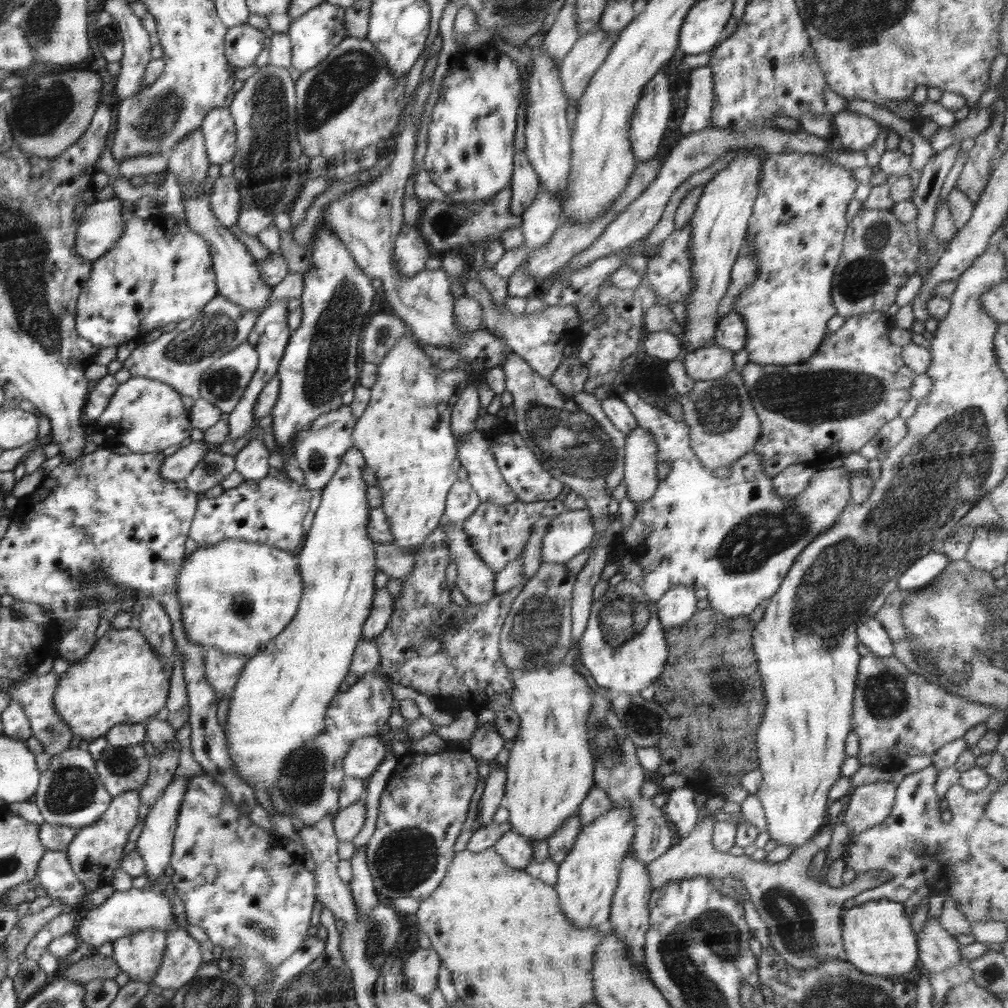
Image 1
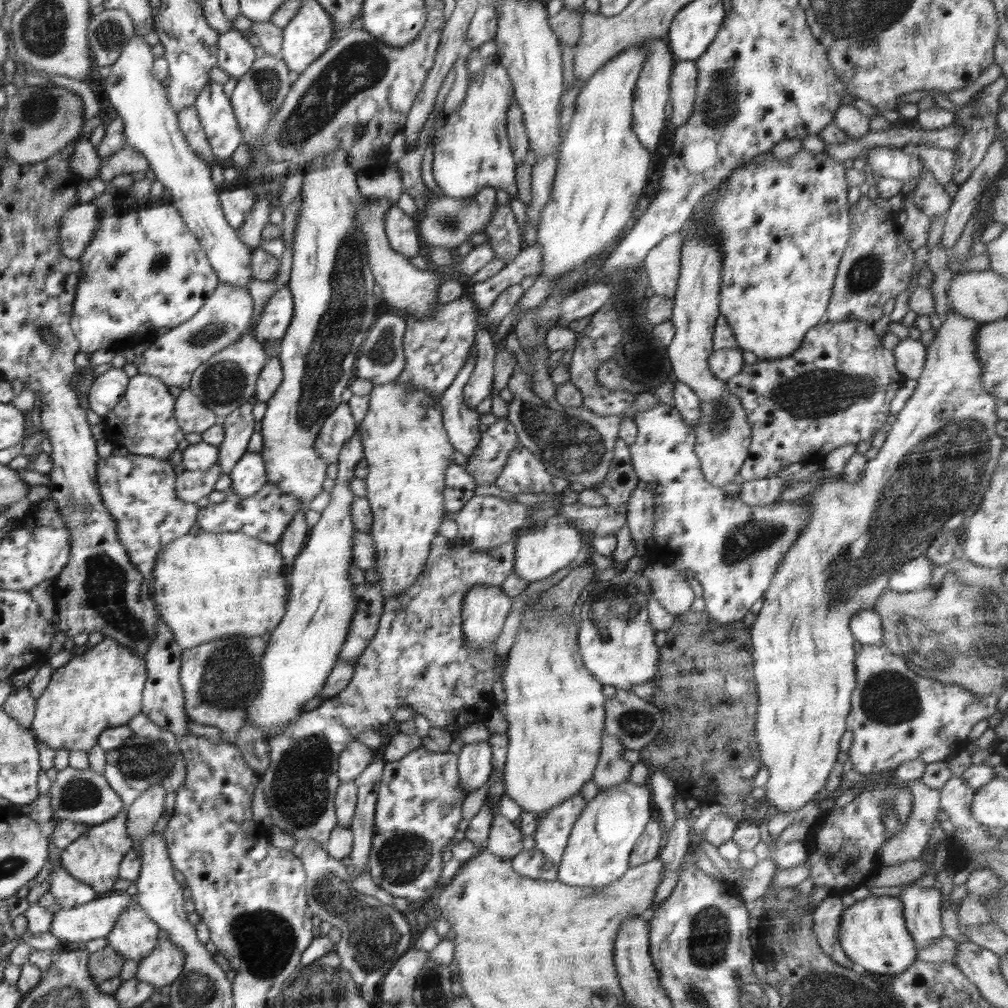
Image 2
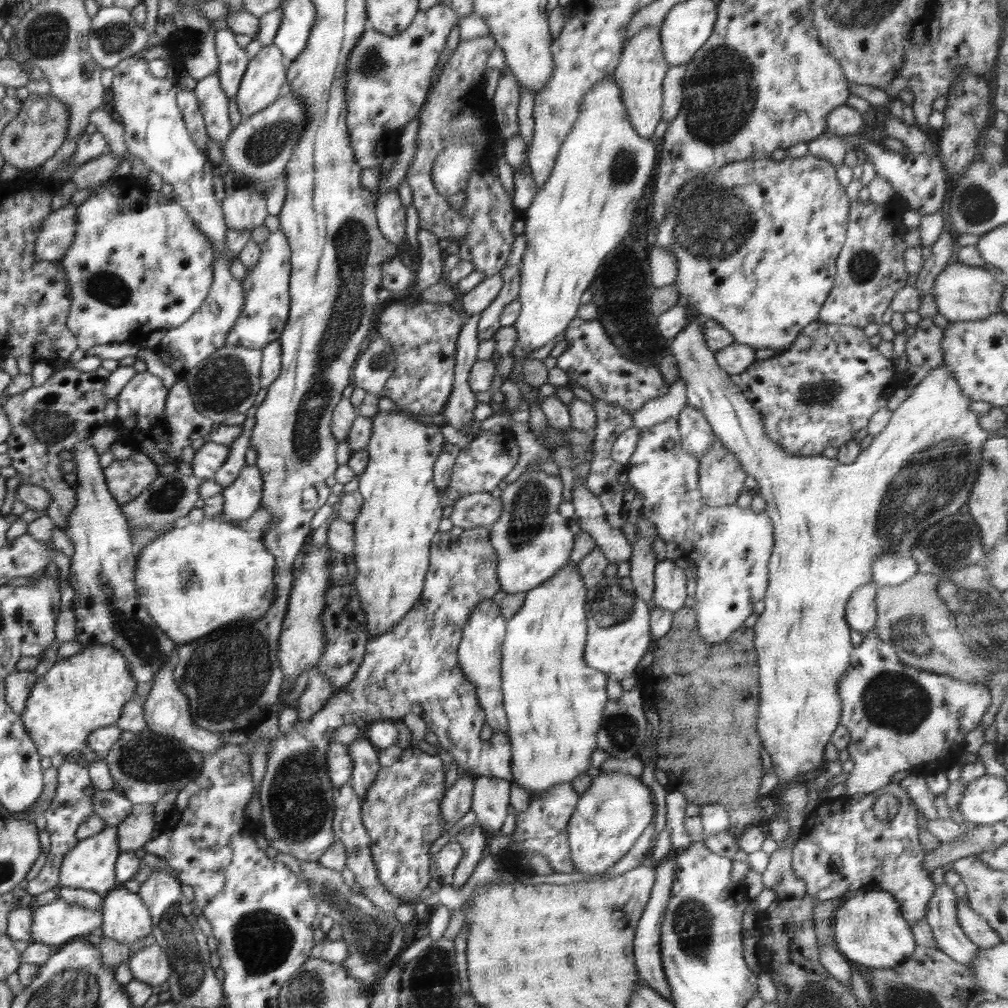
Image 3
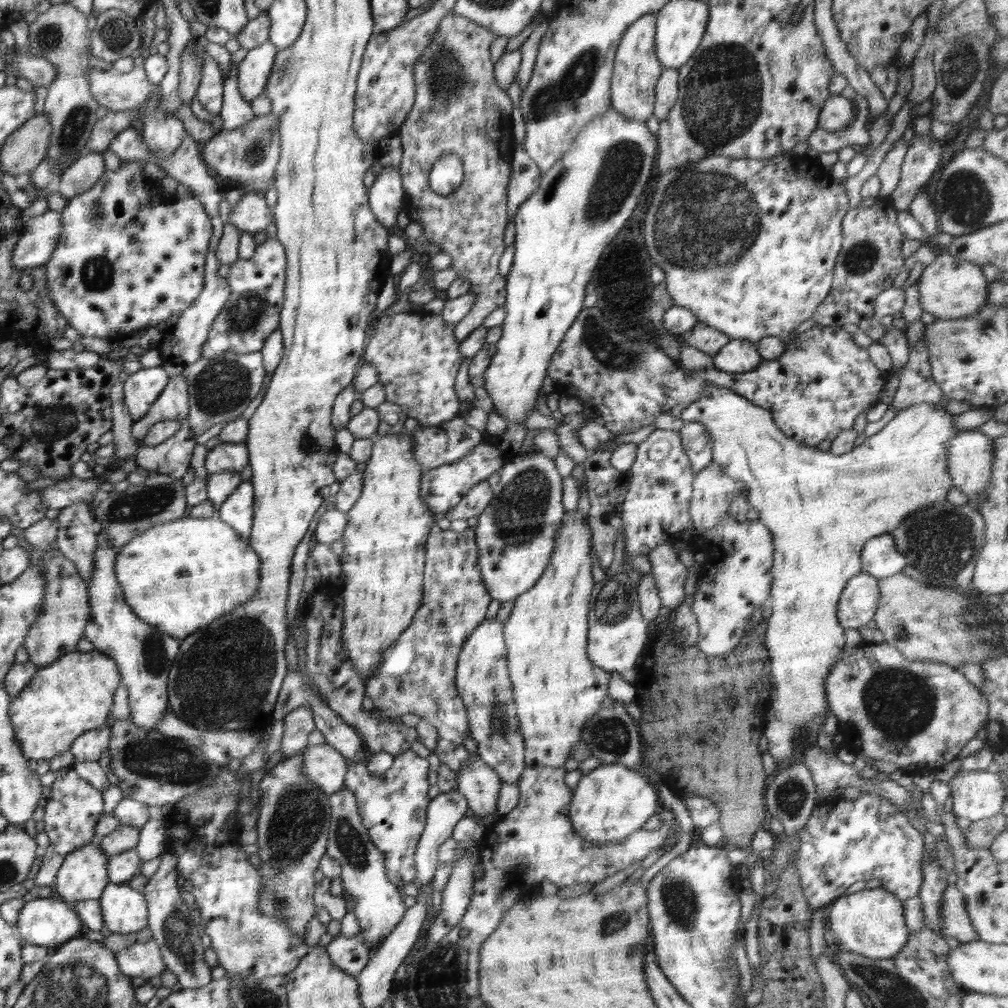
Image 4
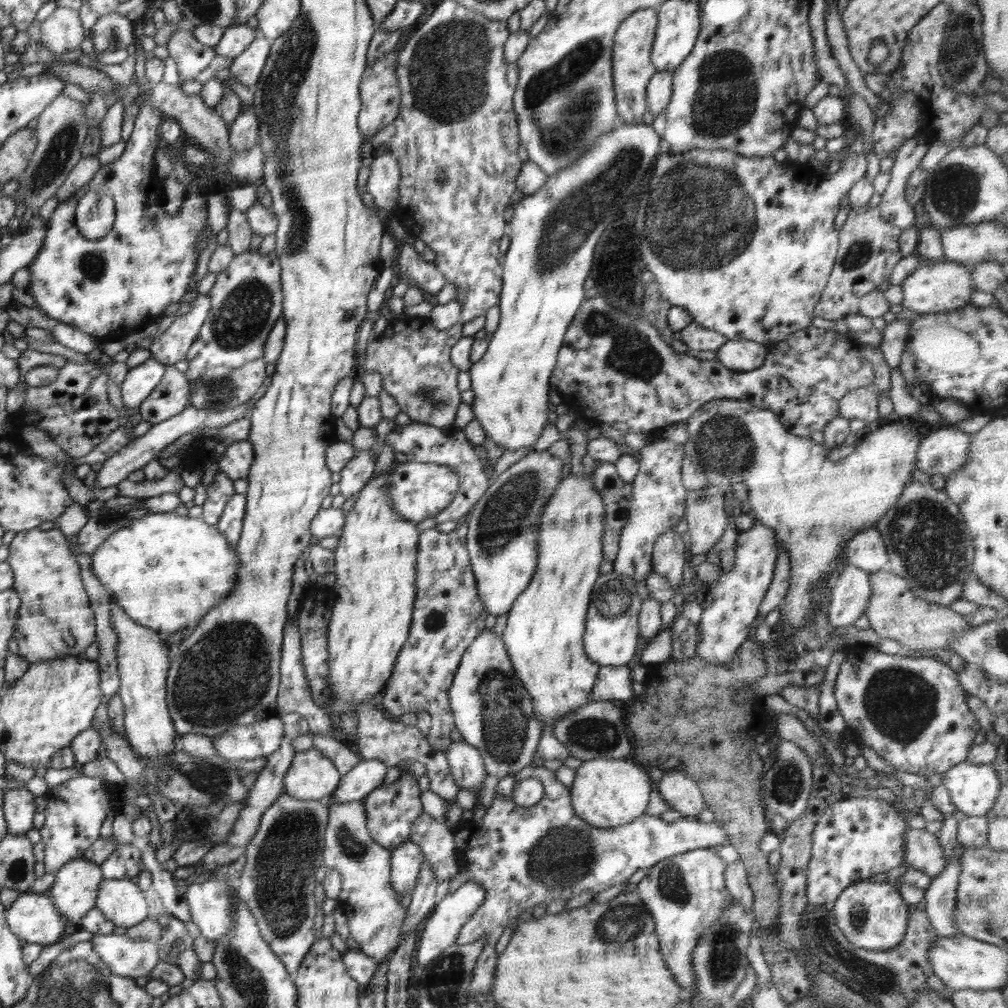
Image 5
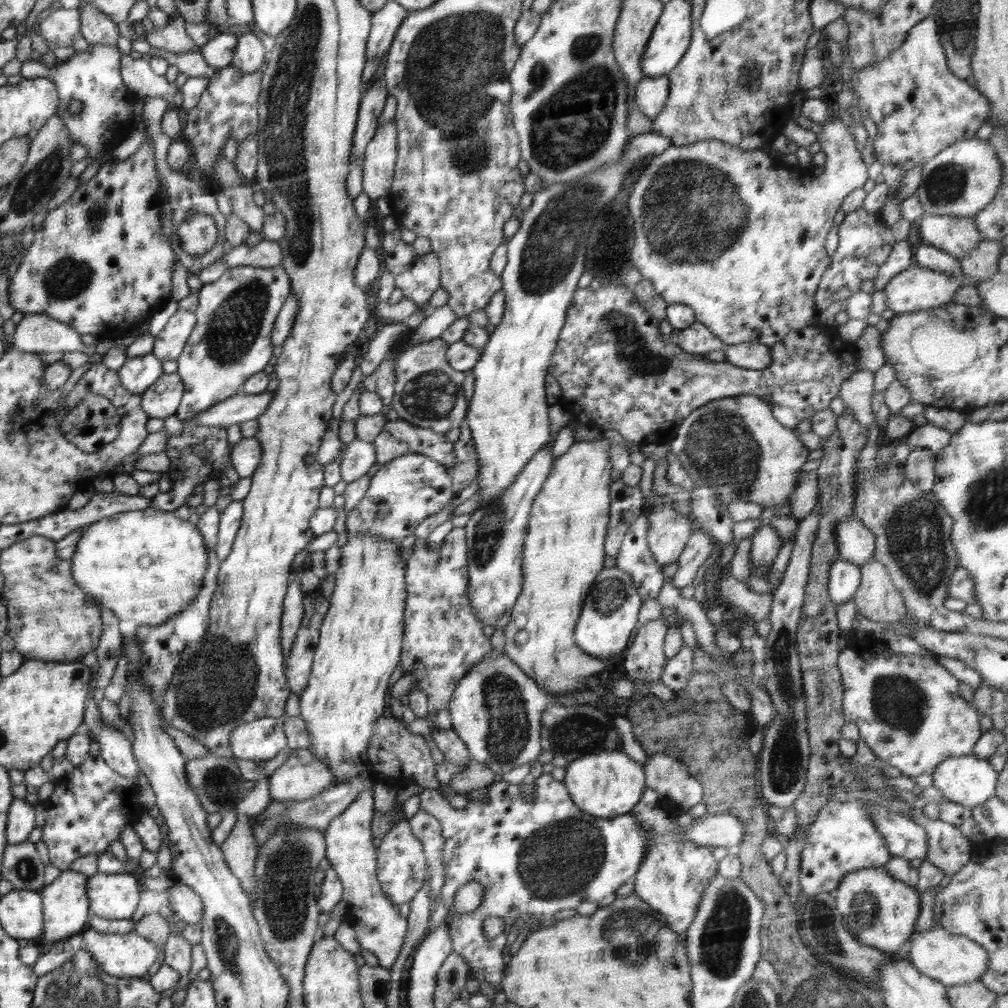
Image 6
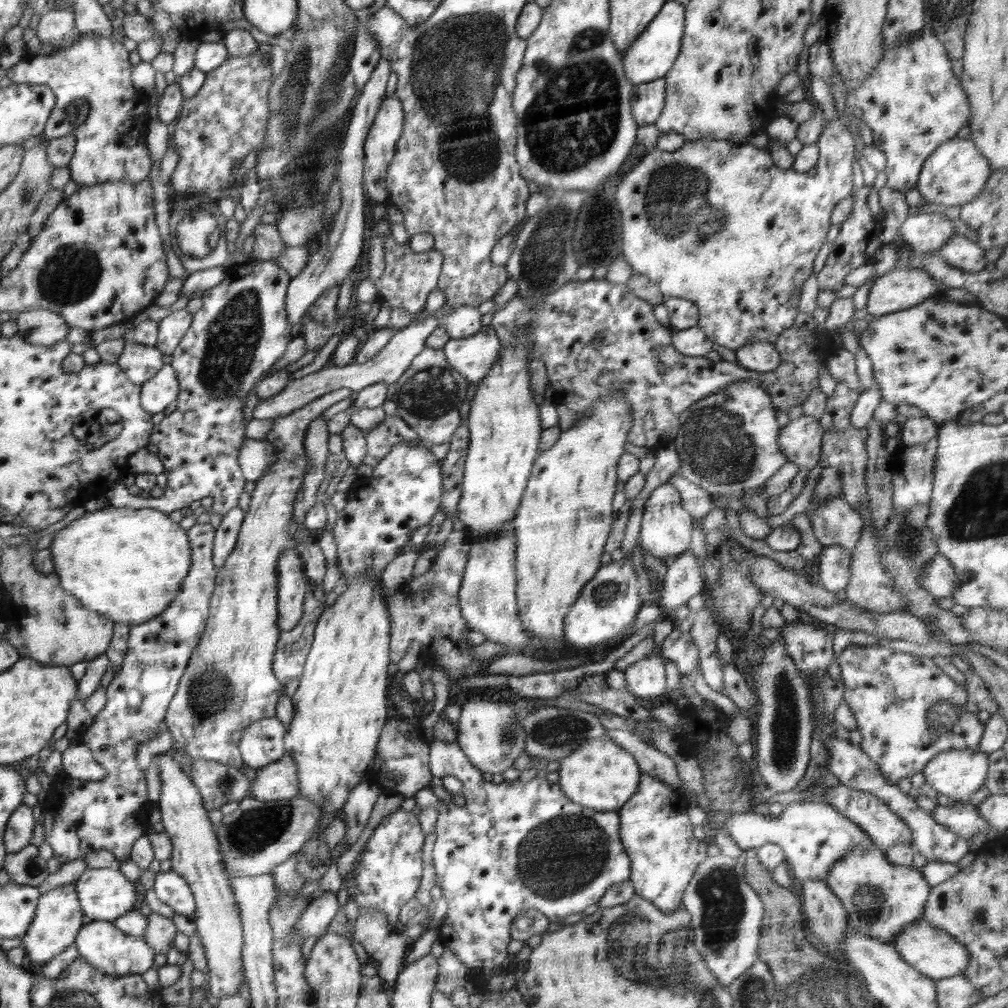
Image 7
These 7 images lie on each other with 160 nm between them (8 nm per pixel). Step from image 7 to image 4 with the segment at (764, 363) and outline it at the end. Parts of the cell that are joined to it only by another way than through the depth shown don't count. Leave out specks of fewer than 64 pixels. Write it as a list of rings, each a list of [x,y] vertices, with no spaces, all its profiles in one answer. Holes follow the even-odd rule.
[[[731,339],[729,344],[726,344],[720,351],[713,356],[715,368],[729,373],[744,373],[750,372],[751,369],[756,368],[761,362],[758,344],[744,339]]]

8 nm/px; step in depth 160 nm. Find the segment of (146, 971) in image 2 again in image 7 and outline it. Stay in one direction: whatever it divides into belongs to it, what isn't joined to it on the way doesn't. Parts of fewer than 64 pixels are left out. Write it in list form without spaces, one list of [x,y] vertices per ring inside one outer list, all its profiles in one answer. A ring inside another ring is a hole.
[[[86,920],[75,942],[79,956],[100,973],[112,976],[142,975],[152,966],[152,947],[142,936],[128,936],[113,921]]]

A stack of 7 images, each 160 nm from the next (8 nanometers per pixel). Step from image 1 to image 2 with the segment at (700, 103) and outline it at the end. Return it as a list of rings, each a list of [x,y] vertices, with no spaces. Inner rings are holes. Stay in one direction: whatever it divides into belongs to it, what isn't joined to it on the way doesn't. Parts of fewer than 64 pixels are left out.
[[[679,61],[673,66],[670,81],[671,122],[680,126],[692,114],[696,98],[697,68],[694,61]]]

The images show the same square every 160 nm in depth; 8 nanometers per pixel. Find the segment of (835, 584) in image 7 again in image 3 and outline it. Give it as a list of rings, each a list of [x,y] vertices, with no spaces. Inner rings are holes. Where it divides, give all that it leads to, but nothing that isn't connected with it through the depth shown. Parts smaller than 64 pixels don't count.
[[[870,581],[850,595],[845,606],[845,619],[852,630],[858,630],[863,636],[873,636],[877,621],[875,598],[878,585]]]

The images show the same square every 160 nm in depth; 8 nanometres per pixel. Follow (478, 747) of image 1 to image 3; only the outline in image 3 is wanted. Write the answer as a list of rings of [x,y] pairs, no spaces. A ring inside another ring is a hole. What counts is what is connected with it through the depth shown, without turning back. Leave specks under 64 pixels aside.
[[[464,773],[442,797],[441,818],[446,821],[446,831],[455,828],[458,820],[471,810],[473,784],[476,777],[476,775]]]

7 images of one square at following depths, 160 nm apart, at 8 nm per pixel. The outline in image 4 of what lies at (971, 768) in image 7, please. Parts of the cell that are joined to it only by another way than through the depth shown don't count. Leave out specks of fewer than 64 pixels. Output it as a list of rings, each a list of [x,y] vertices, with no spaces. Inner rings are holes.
[[[989,771],[959,772],[949,783],[954,815],[977,821],[1002,810],[1006,793],[998,774]]]

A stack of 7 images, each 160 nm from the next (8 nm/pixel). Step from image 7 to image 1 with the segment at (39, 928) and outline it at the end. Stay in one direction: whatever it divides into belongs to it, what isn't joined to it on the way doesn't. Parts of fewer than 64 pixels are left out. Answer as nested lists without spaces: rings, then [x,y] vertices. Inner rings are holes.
[[[136,790],[113,797],[106,812],[93,824],[80,828],[72,843],[65,850],[73,871],[88,893],[100,890],[112,882],[114,868],[118,866],[118,862],[122,858],[122,850],[128,842],[128,834],[138,822],[136,816],[138,816],[140,801],[140,792]]]

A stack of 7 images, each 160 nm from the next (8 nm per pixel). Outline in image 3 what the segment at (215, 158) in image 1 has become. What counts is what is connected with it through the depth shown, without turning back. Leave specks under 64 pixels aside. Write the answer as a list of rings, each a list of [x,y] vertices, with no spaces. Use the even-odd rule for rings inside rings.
[[[219,70],[199,80],[194,92],[200,105],[200,116],[204,119],[209,138],[223,146],[233,128],[230,117],[228,117],[230,114],[229,98],[221,87]]]

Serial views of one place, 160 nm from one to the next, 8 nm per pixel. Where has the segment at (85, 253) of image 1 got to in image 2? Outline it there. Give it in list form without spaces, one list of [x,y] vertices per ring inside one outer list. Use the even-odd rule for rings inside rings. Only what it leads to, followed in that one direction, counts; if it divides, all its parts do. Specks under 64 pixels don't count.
[[[76,203],[60,220],[60,251],[70,259],[78,259],[94,238],[100,224],[100,209],[90,203]]]

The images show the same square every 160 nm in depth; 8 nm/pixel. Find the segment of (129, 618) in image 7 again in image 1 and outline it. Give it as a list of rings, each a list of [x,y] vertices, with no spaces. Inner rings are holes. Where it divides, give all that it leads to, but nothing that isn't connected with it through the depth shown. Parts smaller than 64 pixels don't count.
[[[228,539],[209,547],[198,547],[183,561],[178,576],[178,597],[184,613],[185,633],[190,642],[218,647],[226,654],[250,657],[262,652],[296,614],[304,585],[298,559],[290,551],[269,544]]]

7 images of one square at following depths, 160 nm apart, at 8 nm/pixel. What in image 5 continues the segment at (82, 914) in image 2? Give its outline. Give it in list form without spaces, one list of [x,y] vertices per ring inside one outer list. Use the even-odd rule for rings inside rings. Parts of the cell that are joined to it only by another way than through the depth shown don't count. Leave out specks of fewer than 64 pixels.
[[[20,893],[9,906],[6,919],[9,927],[27,943],[51,945],[62,938],[66,922],[60,918],[46,893]]]

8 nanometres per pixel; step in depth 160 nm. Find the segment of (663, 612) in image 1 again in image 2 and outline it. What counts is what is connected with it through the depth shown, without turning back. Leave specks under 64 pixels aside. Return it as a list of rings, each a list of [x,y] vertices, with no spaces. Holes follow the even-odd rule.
[[[647,564],[642,573],[651,584],[653,597],[666,609],[666,612],[676,617],[690,611],[695,597],[685,574],[661,564]]]

